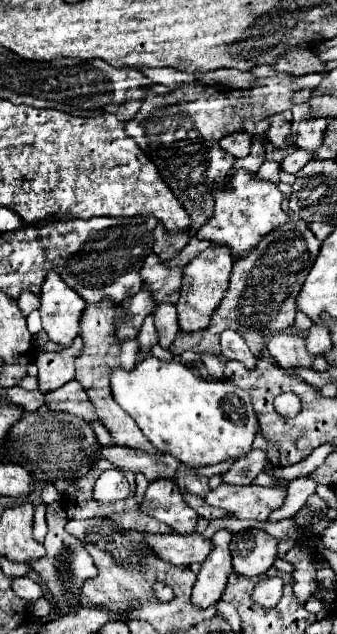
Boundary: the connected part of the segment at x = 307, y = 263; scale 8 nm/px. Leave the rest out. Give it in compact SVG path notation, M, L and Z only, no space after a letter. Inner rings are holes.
M300 221L298 235L290 237L284 227L264 235L264 239L246 255L244 259L236 259L232 267L230 287L218 305L218 309L212 315L210 327L198 333L184 333L180 331L176 335L176 341L170 345L170 351L174 355L180 355L182 351L190 349L196 353L208 351L208 353L220 353L220 333L226 329L238 331L250 351L260 357L260 351L264 349L264 343L270 335L278 331L286 331L290 325L294 325L294 313L296 313L296 297L306 281L306 275L310 273L310 267L316 261L320 249L320 241L314 237L314 233L308 231L306 223Z

